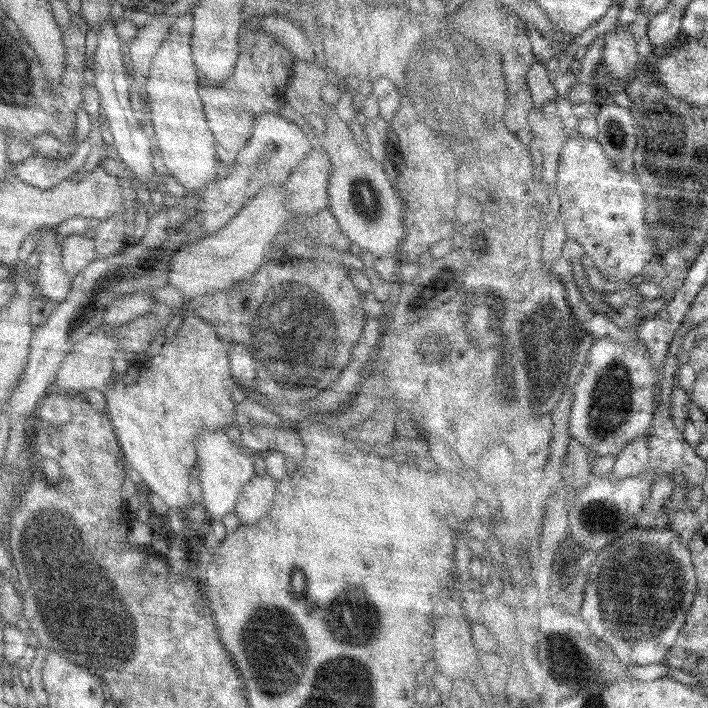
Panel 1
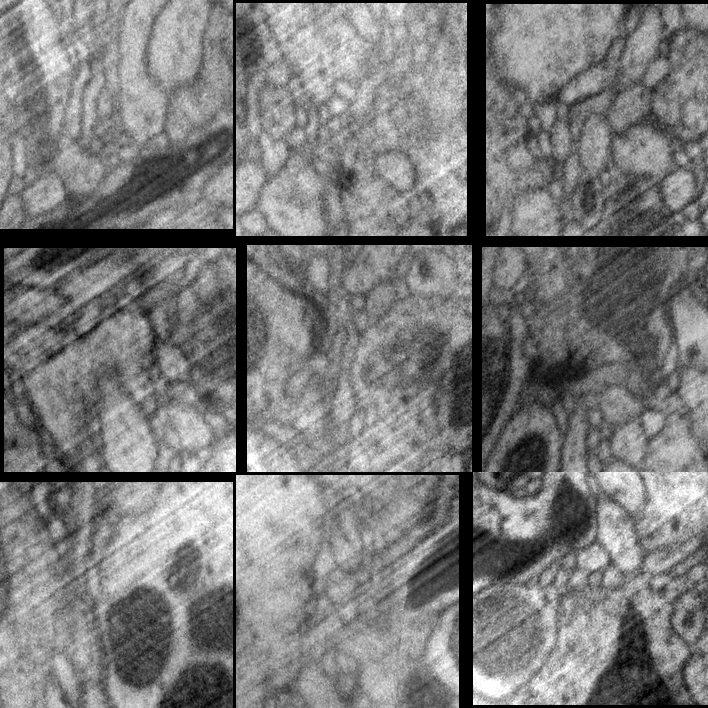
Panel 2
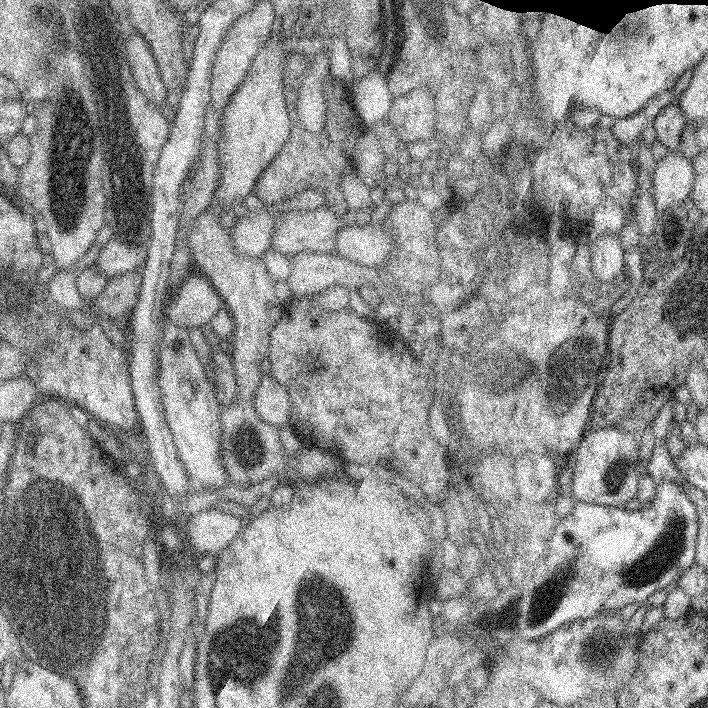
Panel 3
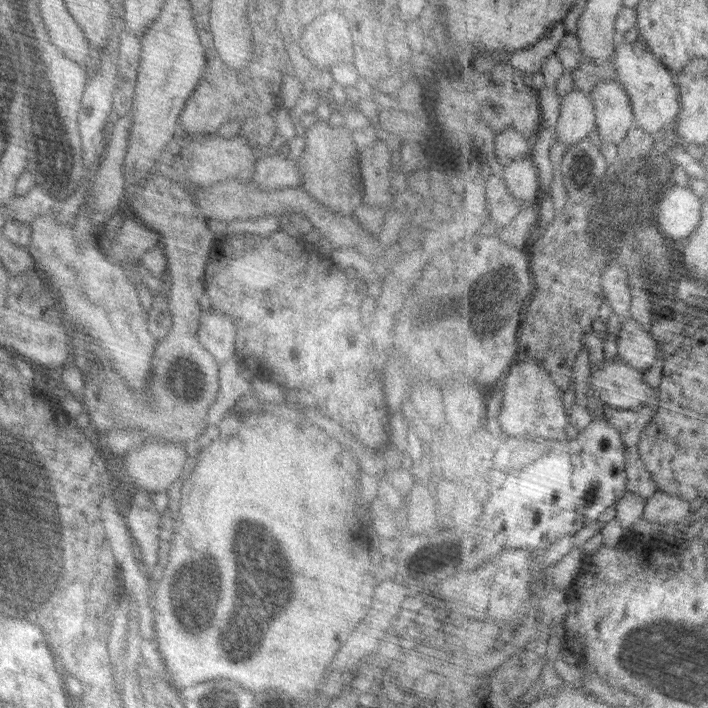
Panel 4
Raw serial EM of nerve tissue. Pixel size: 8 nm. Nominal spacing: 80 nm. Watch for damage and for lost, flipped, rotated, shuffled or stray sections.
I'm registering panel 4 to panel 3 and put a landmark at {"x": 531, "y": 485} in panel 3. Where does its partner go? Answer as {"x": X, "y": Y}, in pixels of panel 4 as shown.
{"x": 462, "y": 419}

